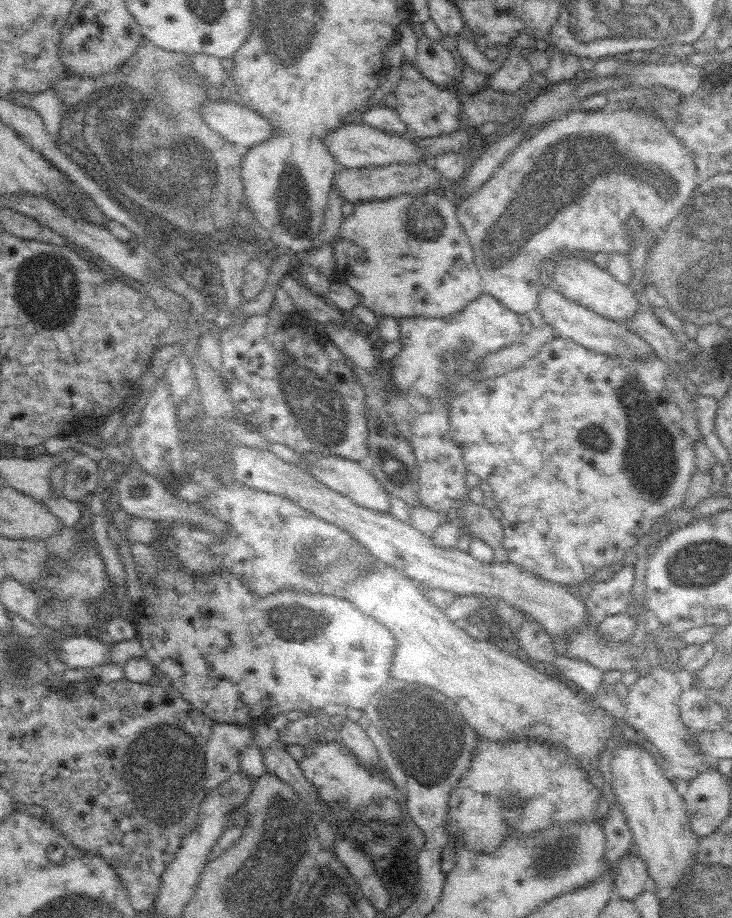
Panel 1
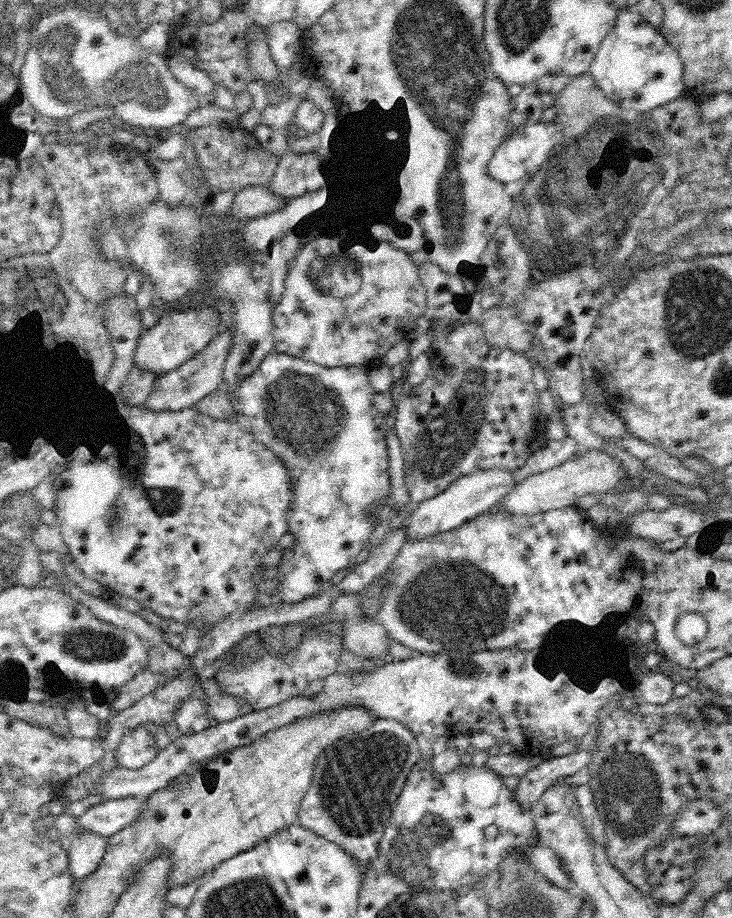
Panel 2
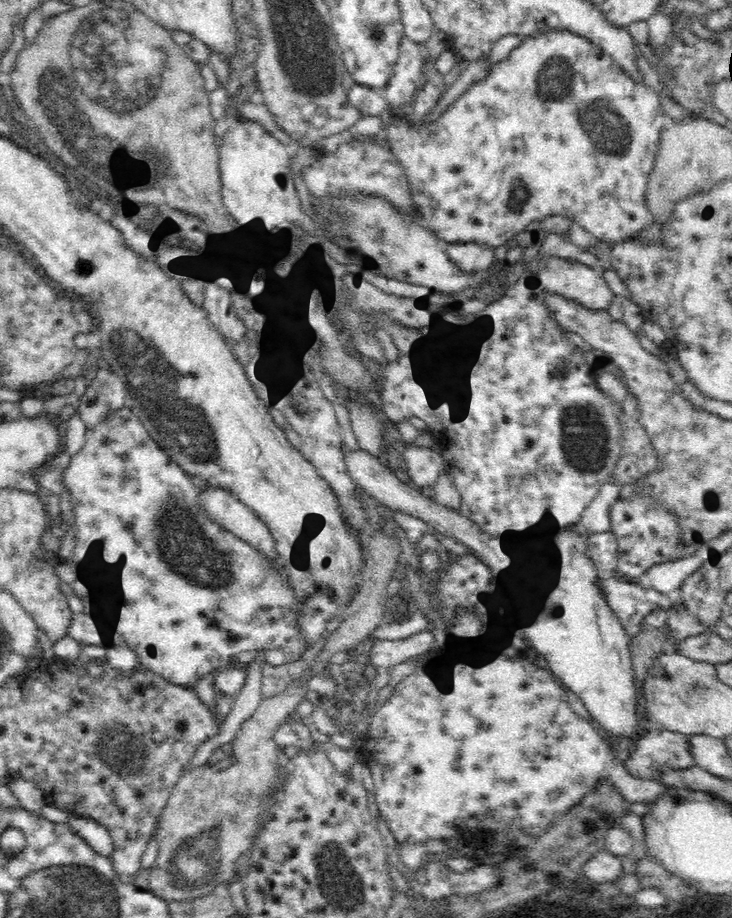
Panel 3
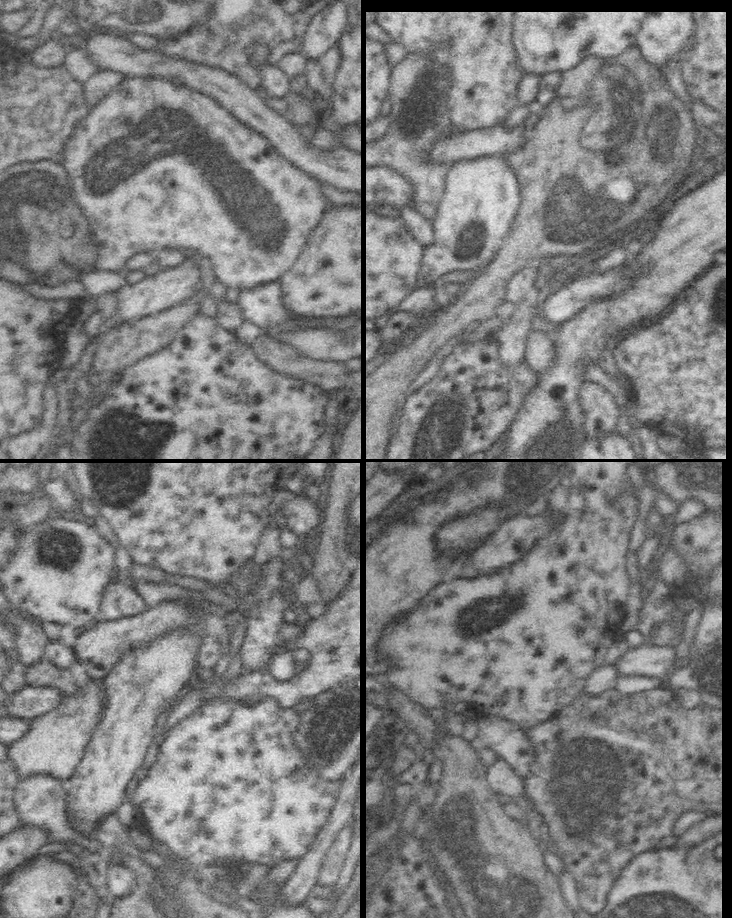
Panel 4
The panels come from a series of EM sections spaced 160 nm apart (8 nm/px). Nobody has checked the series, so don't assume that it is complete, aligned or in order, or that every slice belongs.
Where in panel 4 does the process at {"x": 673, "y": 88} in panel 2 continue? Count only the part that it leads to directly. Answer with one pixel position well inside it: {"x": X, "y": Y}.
{"x": 668, "y": 34}

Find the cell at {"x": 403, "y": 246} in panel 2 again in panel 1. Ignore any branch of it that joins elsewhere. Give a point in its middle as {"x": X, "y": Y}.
{"x": 352, "y": 185}

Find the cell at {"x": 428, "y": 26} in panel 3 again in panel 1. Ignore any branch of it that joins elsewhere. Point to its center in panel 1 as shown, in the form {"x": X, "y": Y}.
{"x": 444, "y": 11}

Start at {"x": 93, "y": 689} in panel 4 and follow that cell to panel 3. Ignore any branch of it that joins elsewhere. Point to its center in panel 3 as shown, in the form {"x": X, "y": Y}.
{"x": 682, "y": 696}

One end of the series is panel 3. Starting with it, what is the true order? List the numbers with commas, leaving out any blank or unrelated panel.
3, 4, 1, 2

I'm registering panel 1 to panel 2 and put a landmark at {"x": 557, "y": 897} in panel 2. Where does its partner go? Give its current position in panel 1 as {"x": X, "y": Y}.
{"x": 246, "y": 862}

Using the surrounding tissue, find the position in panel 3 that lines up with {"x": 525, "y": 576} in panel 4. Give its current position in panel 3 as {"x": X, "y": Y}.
{"x": 188, "y": 536}

